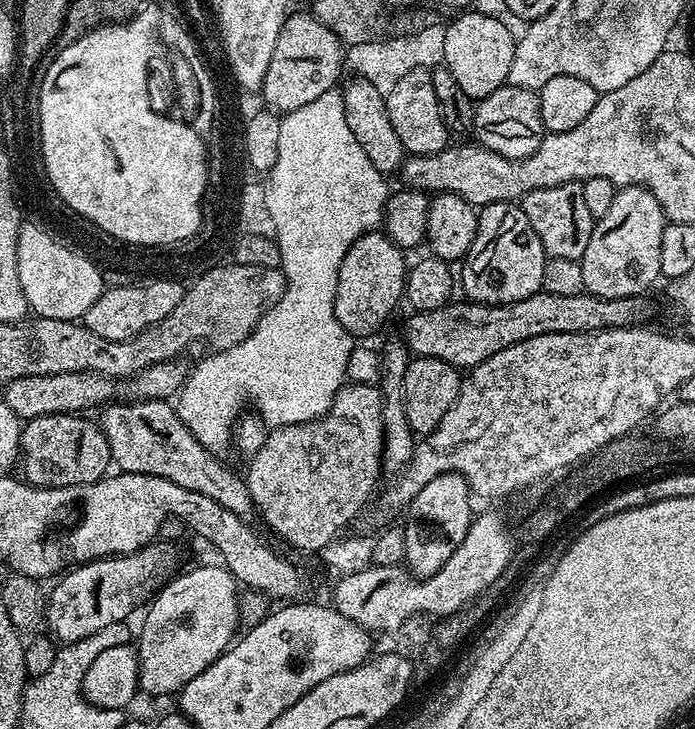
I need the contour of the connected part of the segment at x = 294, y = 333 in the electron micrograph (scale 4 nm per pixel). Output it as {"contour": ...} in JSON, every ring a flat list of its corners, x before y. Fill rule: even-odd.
{"contour":[[333,90,322,94,320,98,315,98,314,102,309,102,301,109,296,109,293,112,287,113,280,121,280,129,278,130,279,143,279,168,276,168,276,177,272,181,272,191,270,202,268,204,269,218,275,225,274,242,280,247,279,267,283,269,285,276,285,293,278,300,277,304,270,309,268,313,256,324,256,328,249,336,237,345,230,346,229,349,213,351,208,354,208,357,197,366,196,369,187,373,183,387,178,393,178,411,182,422,189,427,197,438,209,452,220,454,227,444,231,445,234,440,234,429,237,427,238,421,241,419,242,413,245,411,244,403,247,400,253,400,256,403,255,411,258,413,265,425,272,428,281,428,282,426,294,426,302,422,310,422,311,420,319,420,321,416,326,415,330,410,330,406,334,402,334,398,339,394,340,389,346,383,347,363,350,361,350,354,354,347,354,337,348,333,342,326,342,322,338,322,338,318,334,314,334,298,336,297,336,287,338,286,338,270,342,266,342,258,346,258,346,254,350,250,350,246,354,246,354,242,358,237,366,235,368,232,377,231,384,223,384,207,390,195,390,187,386,181,385,173,374,170,373,164,370,163,370,158,366,158,366,150,362,150,362,146,358,146,358,138,354,138,354,134,350,134,350,126,346,126,346,110,344,109,344,97,339,91]]}

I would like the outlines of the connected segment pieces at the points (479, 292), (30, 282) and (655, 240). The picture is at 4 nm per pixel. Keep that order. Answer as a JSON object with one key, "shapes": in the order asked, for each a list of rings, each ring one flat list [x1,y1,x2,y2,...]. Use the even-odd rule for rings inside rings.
{"shapes":[[[519,203,486,204,479,209,476,237,462,261,458,284,464,287,465,297,478,304,518,302,541,291,545,259,542,242]],[[36,222,23,225,18,234,18,282,22,282,22,290,26,294,29,309,37,317,46,319,62,319,79,321,99,299,106,285,101,276,101,269,92,260,79,251,73,251,52,235,47,227]],[[624,186,617,191,610,211,598,221,595,221,590,234,590,242,586,242,586,254,582,254,582,282,584,291,602,298,630,298,645,295,655,280,661,279,660,263,662,262,662,230,665,226,664,211,654,198,649,188]]]}

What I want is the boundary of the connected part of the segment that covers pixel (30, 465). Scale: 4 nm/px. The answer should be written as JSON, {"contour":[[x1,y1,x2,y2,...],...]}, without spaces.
{"contour":[[59,412,49,416,39,416,24,424,24,432,20,436,20,451,22,453,23,479,35,484,37,488,61,488,75,484,95,484,97,480,109,475,112,455,110,442,106,442,106,434,95,419,87,420,84,414]]}

